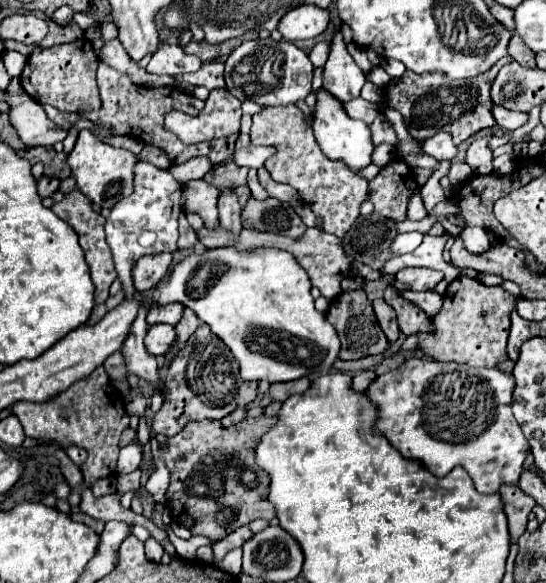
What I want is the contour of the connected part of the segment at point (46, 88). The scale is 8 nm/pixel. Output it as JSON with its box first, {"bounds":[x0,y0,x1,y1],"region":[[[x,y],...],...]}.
{"bounds":[20,39,100,113],"region":[[[78,39],[74,43],[56,45],[50,49],[34,49],[26,61],[26,67],[20,75],[24,91],[38,103],[48,103],[60,111],[70,113],[88,113],[100,107],[100,95],[96,87],[96,69],[98,55],[90,41]]]}

